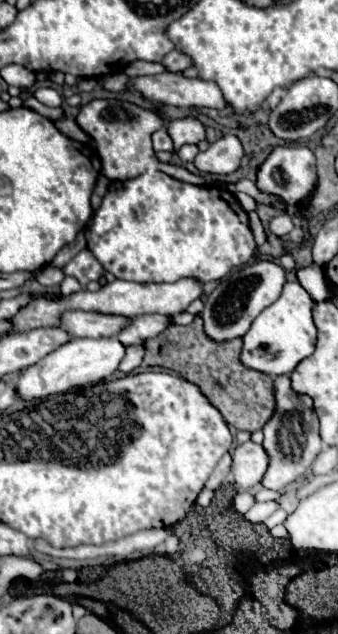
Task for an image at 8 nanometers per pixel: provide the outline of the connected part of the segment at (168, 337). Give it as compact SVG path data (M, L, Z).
M196 317L190 325L170 325L158 337L144 343L146 355L142 367L166 367L190 383L208 397L208 401L222 413L228 425L238 431L256 431L270 421L276 411L274 399L274 379L262 371L254 371L240 361L242 339L232 339L228 343L212 343L202 329L202 319Z

